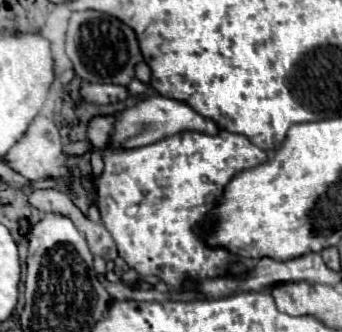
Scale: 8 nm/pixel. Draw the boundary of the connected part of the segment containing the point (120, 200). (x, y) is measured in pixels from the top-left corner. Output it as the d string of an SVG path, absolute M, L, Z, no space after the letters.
M220 130L216 136L202 132L180 132L158 140L142 148L114 148L104 150L104 172L96 182L98 210L102 224L112 234L118 254L140 276L158 276L170 288L180 288L184 280L206 280L222 276L232 266L232 254L220 246L208 246L198 226L210 222L210 210L214 210L226 184L240 172L266 162L264 150L254 146L244 134L232 134Z

